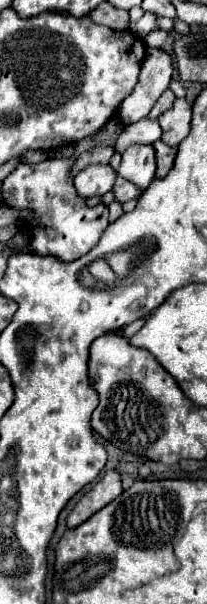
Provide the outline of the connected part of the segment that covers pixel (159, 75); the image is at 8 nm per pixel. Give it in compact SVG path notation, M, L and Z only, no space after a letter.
M147 48L147 56L139 74L135 90L121 102L119 116L125 122L137 122L149 114L155 100L169 86L173 74L171 54L159 48Z

